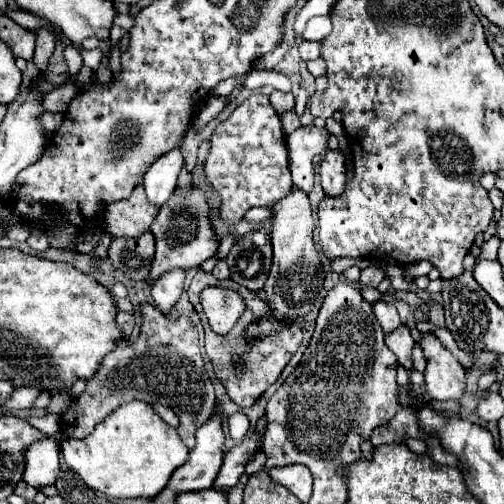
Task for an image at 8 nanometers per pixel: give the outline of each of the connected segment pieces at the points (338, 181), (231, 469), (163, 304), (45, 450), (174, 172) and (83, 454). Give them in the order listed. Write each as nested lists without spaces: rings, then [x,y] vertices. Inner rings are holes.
[[[328,150],[320,164],[320,184],[326,196],[338,198],[346,188],[347,168],[346,158],[340,152]]]
[[[252,432],[244,438],[244,442],[240,442],[238,446],[234,446],[232,450],[228,450],[224,454],[224,464],[220,468],[220,474],[214,482],[214,488],[220,488],[220,490],[226,490],[226,488],[232,488],[238,484],[240,476],[244,474],[244,468],[246,464],[252,460],[252,456],[260,450],[262,446],[262,438]],[[256,440],[256,444],[254,444]]]
[[[170,270],[152,284],[152,296],[160,312],[168,314],[174,308],[180,294],[184,292],[184,280],[186,280],[186,270]]]
[[[44,438],[28,446],[26,450],[26,470],[24,480],[36,490],[44,486],[54,486],[60,474],[60,442]]]
[[[174,148],[172,152],[160,156],[144,176],[144,188],[148,194],[148,200],[162,206],[174,192],[178,174],[184,166],[184,156],[180,148]]]
[[[128,402],[100,422],[94,432],[82,440],[70,438],[62,442],[62,456],[66,464],[80,474],[80,478],[96,492],[112,498],[156,498],[168,484],[172,472],[188,460],[188,448],[180,440],[176,428],[168,426],[152,406],[146,402]]]

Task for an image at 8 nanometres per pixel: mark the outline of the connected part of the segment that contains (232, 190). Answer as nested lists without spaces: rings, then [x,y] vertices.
[[[252,94],[224,122],[216,126],[210,138],[210,154],[204,164],[206,182],[220,196],[220,216],[234,224],[254,206],[272,206],[284,198],[290,188],[288,150],[282,134],[280,118],[270,106],[266,94]]]

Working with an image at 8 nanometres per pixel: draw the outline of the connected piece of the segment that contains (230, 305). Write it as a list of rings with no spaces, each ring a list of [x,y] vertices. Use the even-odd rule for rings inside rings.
[[[208,286],[200,294],[200,304],[208,324],[218,334],[228,334],[244,312],[244,300],[236,290],[222,286]]]

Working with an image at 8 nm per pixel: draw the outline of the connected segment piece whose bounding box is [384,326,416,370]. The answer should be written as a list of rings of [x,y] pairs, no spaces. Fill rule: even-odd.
[[[400,326],[400,328],[396,328],[396,332],[390,332],[384,342],[398,356],[400,366],[404,366],[406,370],[410,370],[412,368],[410,354],[412,354],[412,348],[416,346],[414,338],[410,336],[410,330],[406,326]]]

